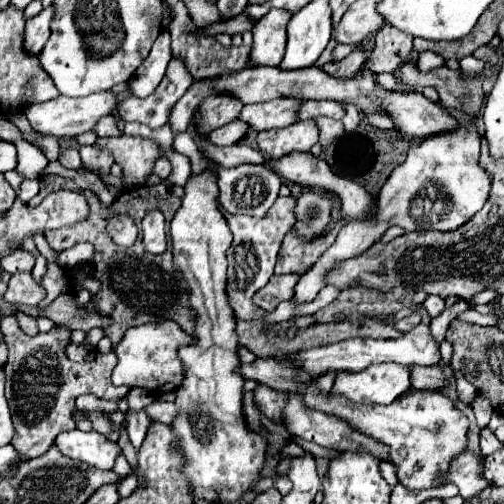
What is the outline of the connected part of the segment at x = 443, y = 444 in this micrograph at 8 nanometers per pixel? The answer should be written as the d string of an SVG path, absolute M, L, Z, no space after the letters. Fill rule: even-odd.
M313 384L301 388L299 394L305 396L307 406L335 414L353 428L385 442L391 448L389 456L397 466L397 478L411 490L435 486L435 476L445 472L451 458L465 450L469 420L439 392L415 392L391 402L389 406L355 406L341 396L327 398L327 394L319 394Z

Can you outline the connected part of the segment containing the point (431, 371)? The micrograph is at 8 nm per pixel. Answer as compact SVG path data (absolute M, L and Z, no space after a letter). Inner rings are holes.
M409 366L411 386L419 390L437 390L447 384L445 374L439 366Z

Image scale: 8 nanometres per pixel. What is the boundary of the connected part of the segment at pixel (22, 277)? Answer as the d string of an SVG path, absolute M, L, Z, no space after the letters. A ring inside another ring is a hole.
M29 272L25 274L13 274L9 280L9 288L5 292L5 302L9 304L27 304L37 306L41 298L45 298L45 288L37 284Z

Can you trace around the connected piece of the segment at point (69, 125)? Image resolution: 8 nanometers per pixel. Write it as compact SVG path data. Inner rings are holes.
M111 90L105 92L97 92L97 94L89 94L89 96L81 96L81 98L69 98L69 96L57 96L45 104L31 104L27 110L27 120L31 122L31 126L43 134L55 134L55 136L75 136L75 134L83 134L91 128L95 128L95 124L111 114L117 108L117 96Z

